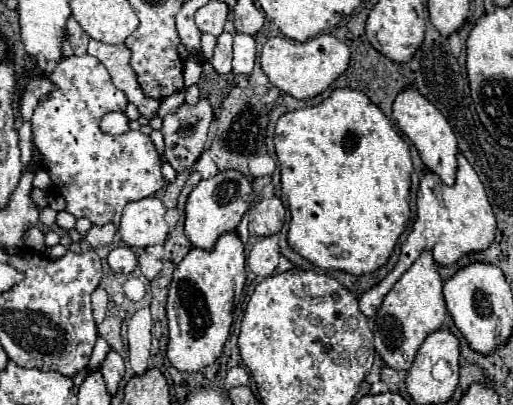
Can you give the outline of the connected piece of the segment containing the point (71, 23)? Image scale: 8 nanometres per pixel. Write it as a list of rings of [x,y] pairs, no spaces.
[[[74,17],[68,19],[66,29],[68,29],[68,43],[72,45],[74,53],[76,53],[76,55],[84,55],[86,49],[88,49],[88,41],[90,41],[88,33],[78,25],[78,21],[76,21]]]

